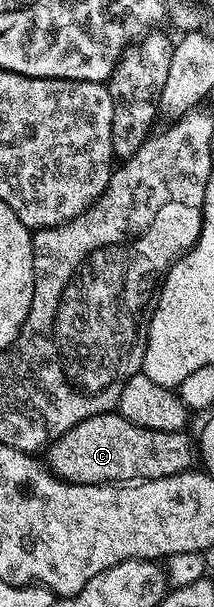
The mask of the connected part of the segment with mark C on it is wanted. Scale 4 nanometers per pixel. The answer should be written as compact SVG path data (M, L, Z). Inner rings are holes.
M120 412L96 413L80 421L71 431L48 446L47 468L72 485L108 485L154 481L179 475L195 461L195 445L188 432L151 431L122 417Z

